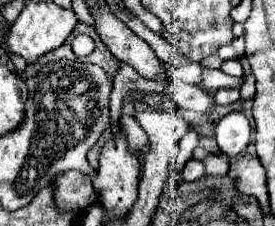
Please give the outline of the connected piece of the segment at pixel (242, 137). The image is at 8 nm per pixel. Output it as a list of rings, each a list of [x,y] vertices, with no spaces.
[[[237,110],[225,114],[215,126],[217,148],[227,156],[241,154],[249,144],[249,134],[251,134],[249,120],[243,112]]]

